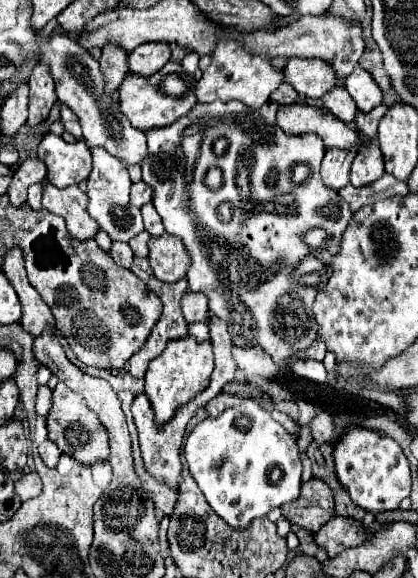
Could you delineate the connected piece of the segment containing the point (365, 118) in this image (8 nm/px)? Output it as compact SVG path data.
M379 105L375 107L373 111L369 113L361 113L355 115L355 125L363 131L363 135L367 139L375 139L377 137L377 127L379 127L379 121L383 119L383 115L387 113L387 105Z

